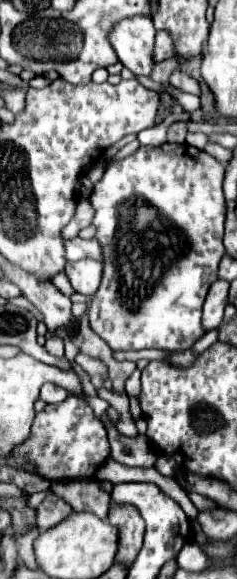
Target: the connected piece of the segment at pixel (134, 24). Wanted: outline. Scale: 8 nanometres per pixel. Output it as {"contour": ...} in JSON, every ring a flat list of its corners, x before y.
{"contour":[[135,16,127,18,127,22,119,22,109,40,125,68,129,68,137,76,151,76,155,66,155,26,151,18]]}

